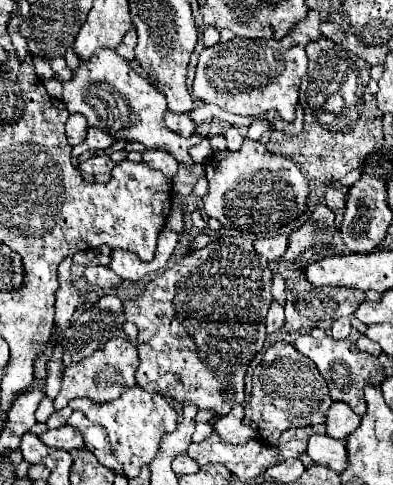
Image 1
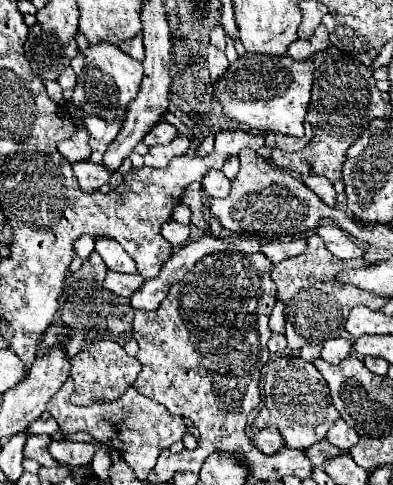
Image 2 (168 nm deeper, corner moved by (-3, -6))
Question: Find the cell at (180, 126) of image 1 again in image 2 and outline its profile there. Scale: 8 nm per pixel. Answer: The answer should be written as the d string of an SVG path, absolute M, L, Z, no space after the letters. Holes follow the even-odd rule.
M160 122L160 124L156 124L146 136L144 136L144 144L146 146L156 146L156 144L168 144L168 142L172 142L172 138L176 138L176 128L172 126L172 124L168 124L168 122Z

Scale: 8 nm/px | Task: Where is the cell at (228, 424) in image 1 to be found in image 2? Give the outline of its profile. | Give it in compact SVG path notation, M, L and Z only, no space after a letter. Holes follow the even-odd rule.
M270 426L270 428L266 428L266 430L260 430L260 432L254 436L254 446L256 446L258 450L262 450L264 454L274 454L274 452L278 452L282 446L286 446L286 444L284 444L280 432L276 430L276 426Z

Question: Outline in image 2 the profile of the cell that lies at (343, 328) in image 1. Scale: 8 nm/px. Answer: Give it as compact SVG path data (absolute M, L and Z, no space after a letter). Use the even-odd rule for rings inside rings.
M332 338L332 340L326 340L324 342L324 348L322 348L322 358L328 360L330 364L338 364L342 362L352 350L352 344L344 338Z

